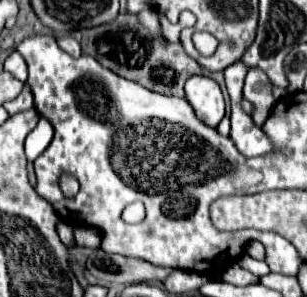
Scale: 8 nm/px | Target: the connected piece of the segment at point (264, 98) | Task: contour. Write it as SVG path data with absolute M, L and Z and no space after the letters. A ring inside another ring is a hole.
M260 68L248 70L246 84L244 84L244 98L254 104L254 108L256 108L254 120L258 126L262 126L272 110L274 96L272 96L272 86L268 82L268 76L264 72L260 72Z

